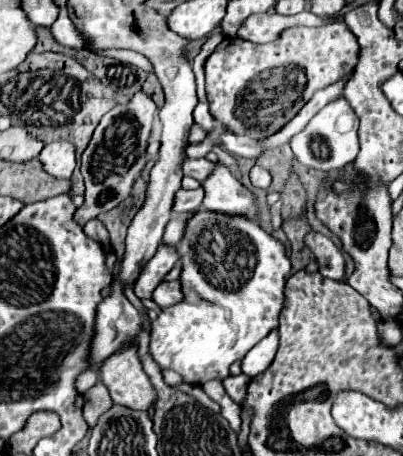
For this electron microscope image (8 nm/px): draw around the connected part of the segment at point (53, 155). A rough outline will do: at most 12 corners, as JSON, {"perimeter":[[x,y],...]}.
{"perimeter":[[68,141],[44,145],[38,159],[58,179],[76,167],[74,145]]}

